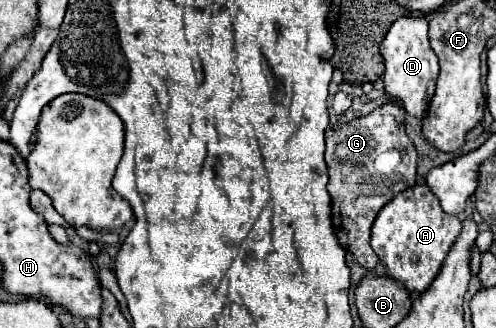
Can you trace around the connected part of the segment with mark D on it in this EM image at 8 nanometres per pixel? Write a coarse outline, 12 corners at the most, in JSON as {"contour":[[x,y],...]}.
{"contour":[[398,18],[382,42],[386,94],[422,118],[438,58],[428,22]]}

